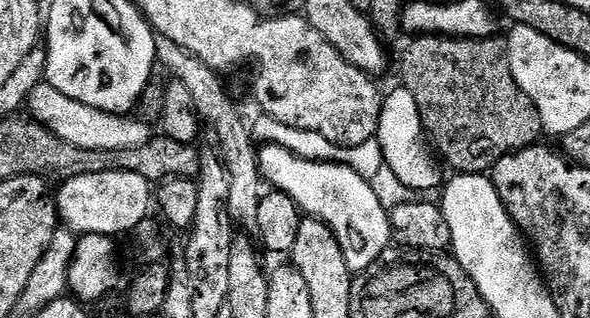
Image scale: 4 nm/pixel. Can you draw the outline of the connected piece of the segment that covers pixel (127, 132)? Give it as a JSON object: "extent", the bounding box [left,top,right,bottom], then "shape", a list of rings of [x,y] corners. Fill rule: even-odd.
{"extent":[27,81,151,149],"shape":[[[47,81],[33,90],[27,111],[37,122],[51,129],[55,137],[63,137],[63,141],[71,141],[71,145],[79,145],[79,149],[135,149],[151,137],[150,124],[140,118],[91,109],[91,105],[83,105],[83,101],[71,101],[71,97],[59,93],[59,89]]]}

